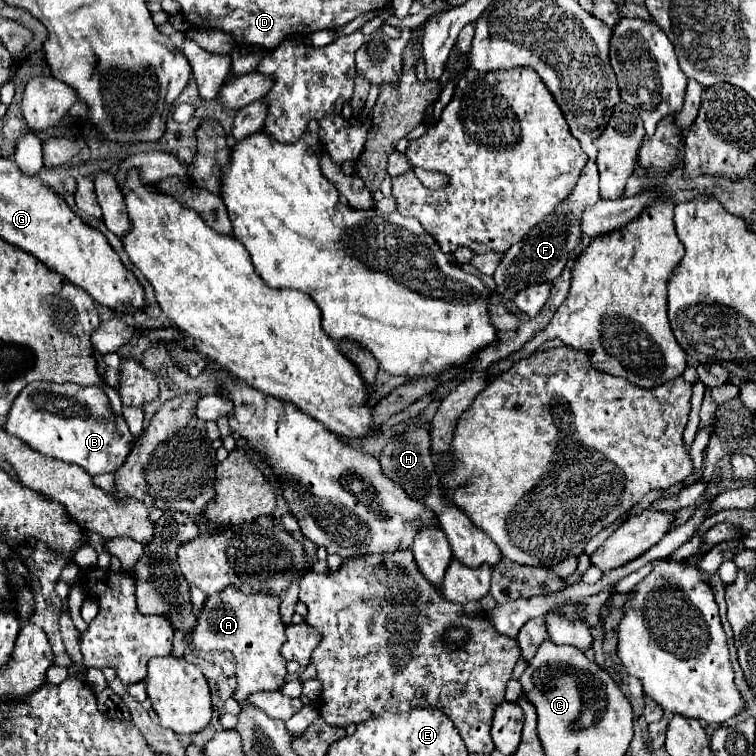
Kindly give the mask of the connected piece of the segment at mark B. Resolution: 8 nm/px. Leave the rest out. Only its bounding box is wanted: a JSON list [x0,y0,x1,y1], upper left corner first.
[4,382,134,476]

